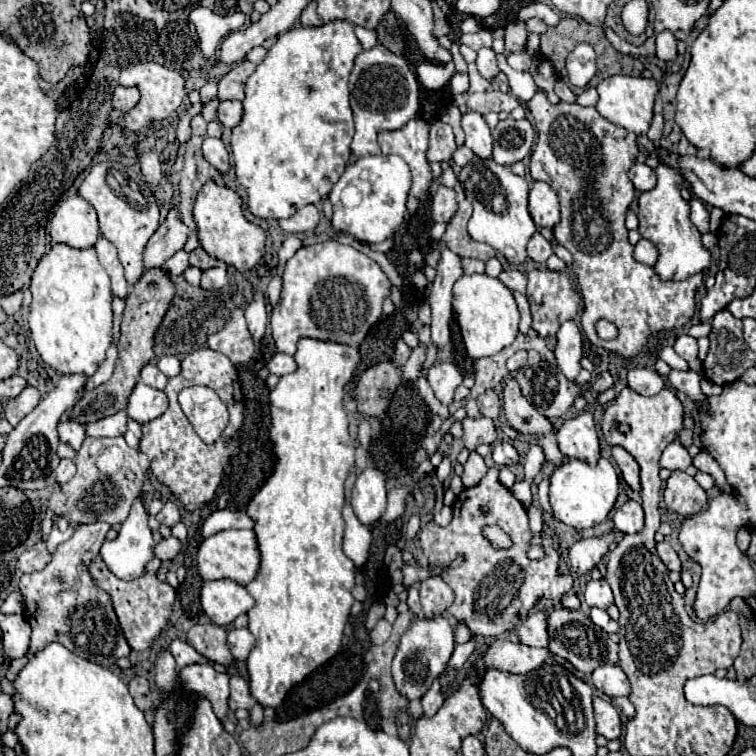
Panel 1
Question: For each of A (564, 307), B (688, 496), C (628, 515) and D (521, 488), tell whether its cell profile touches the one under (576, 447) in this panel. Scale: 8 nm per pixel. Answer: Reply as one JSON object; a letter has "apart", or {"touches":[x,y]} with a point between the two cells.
{"A":"apart","B":"apart","C":"apart","D":"apart"}

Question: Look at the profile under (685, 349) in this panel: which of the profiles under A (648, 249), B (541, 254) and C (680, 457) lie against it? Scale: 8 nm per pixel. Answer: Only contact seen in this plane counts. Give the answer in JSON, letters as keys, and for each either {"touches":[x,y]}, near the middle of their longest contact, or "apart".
{"A":"apart","B":"apart","C":"apart"}

